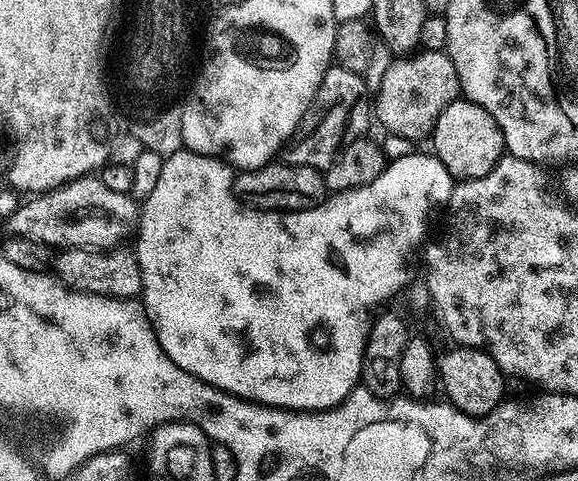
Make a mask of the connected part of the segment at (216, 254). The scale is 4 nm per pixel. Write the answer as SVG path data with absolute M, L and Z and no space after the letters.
M182 148L165 159L163 172L159 172L159 180L151 196L143 199L139 210L139 225L135 230L135 253L141 269L139 298L145 307L145 313L149 315L153 335L176 366L191 372L199 380L211 382L215 388L228 390L236 398L298 412L320 412L337 406L350 390L358 389L361 382L361 365L369 335L369 323L375 317L378 309L376 306L388 298L396 299L414 277L413 265L416 262L418 265L419 251L426 241L425 225L429 222L429 210L436 206L444 208L449 205L455 179L432 152L401 154L394 162L392 159L382 174L371 180L371 184L330 193L325 201L310 210L280 211L258 210L256 206L246 204L234 191L234 177L234 167L228 162L213 158L210 154L196 154L194 150Z

